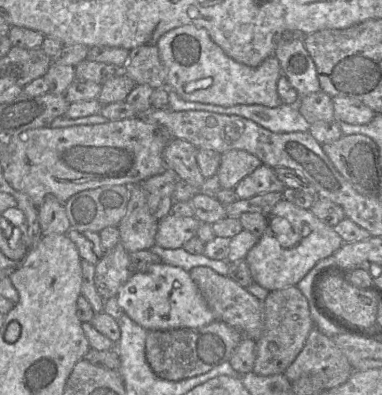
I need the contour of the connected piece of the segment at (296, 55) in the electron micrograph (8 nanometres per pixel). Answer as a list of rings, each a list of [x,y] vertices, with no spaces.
[[[285,38],[278,41],[274,56],[279,61],[282,75],[288,79],[300,97],[321,91],[315,64],[300,38]]]

